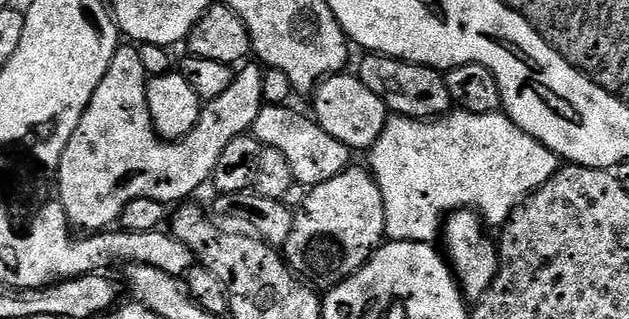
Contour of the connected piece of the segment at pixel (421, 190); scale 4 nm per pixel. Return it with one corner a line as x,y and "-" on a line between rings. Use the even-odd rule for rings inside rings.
459,109
434,119
389,118
388,123
384,127
384,131
378,137
378,141
370,148
370,156
371,155
372,164
370,164
370,170
372,176
376,179
376,184
382,189
382,199
384,201
384,208
386,209
384,234
389,240
398,243
435,244
437,240
441,238
442,224
452,212
461,209
475,209
482,216
485,224
487,224
489,228
503,228
504,224
508,222
508,219
514,213
516,206
519,205
527,195
532,195
542,185
546,185
546,181
550,181
550,177
554,177
554,173
560,170
562,166
562,160
559,155
555,155
546,145
542,145
542,141
530,137
530,133
526,133
522,130
521,127
519,127
513,119
509,119
507,115
503,113
479,115
478,113
466,113

